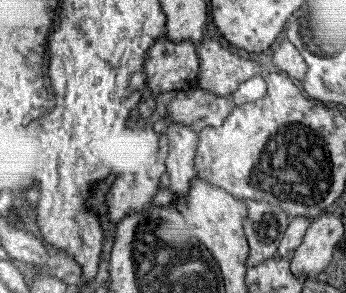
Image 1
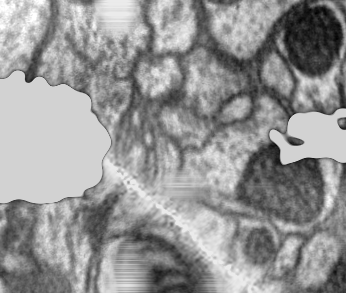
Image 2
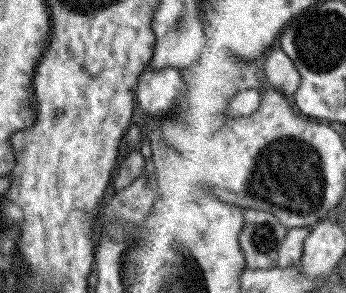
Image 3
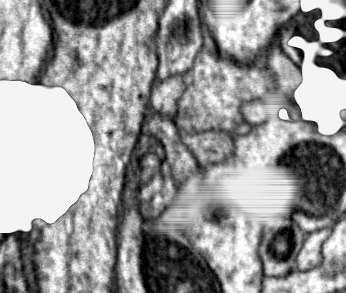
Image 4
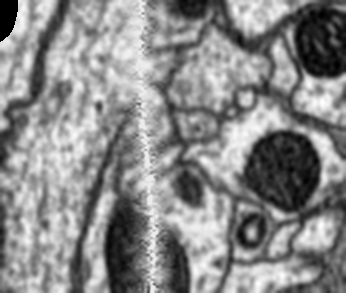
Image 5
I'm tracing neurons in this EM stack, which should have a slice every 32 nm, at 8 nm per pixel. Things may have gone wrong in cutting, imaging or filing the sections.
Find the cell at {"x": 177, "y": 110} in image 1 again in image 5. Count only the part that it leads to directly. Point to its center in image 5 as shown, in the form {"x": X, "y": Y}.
{"x": 202, "y": 125}

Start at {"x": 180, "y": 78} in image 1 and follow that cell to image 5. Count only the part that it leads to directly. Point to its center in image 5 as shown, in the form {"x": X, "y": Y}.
{"x": 156, "y": 65}

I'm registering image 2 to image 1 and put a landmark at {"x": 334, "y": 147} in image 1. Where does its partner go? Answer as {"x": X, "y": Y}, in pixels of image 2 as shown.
{"x": 323, "y": 167}

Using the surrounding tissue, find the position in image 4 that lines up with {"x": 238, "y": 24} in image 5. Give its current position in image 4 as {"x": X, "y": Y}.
{"x": 228, "y": 44}

